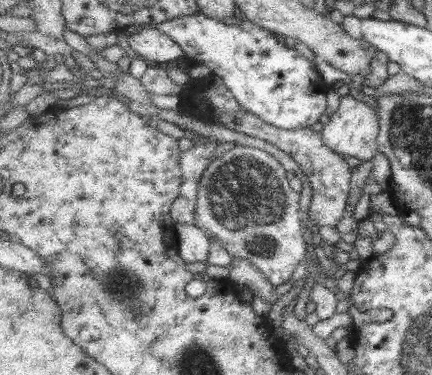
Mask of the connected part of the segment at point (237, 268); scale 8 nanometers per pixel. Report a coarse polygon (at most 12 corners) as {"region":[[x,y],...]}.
{"region":[[232,257],[229,279],[269,304],[281,296],[258,266]]}

